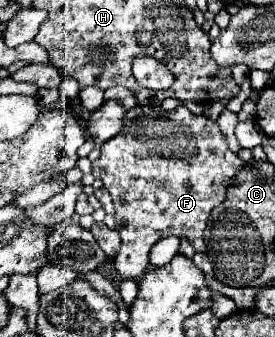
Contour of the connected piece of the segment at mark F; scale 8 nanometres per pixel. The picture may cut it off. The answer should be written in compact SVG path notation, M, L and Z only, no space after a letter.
M184 104L168 112L164 112L162 108L152 108L142 114L134 110L126 112L122 132L102 144L102 154L92 164L92 174L94 178L102 180L104 188L110 192L116 208L116 218L120 222L116 226L116 232L122 238L122 246L118 256L114 258L116 272L122 278L138 280L148 268L148 252L152 244L166 236L186 236L194 244L196 251L208 256L202 233L208 216L212 208L224 200L226 186L244 166L246 162L242 162L236 154L230 152L228 138L220 132L218 122L204 114L192 114Z

